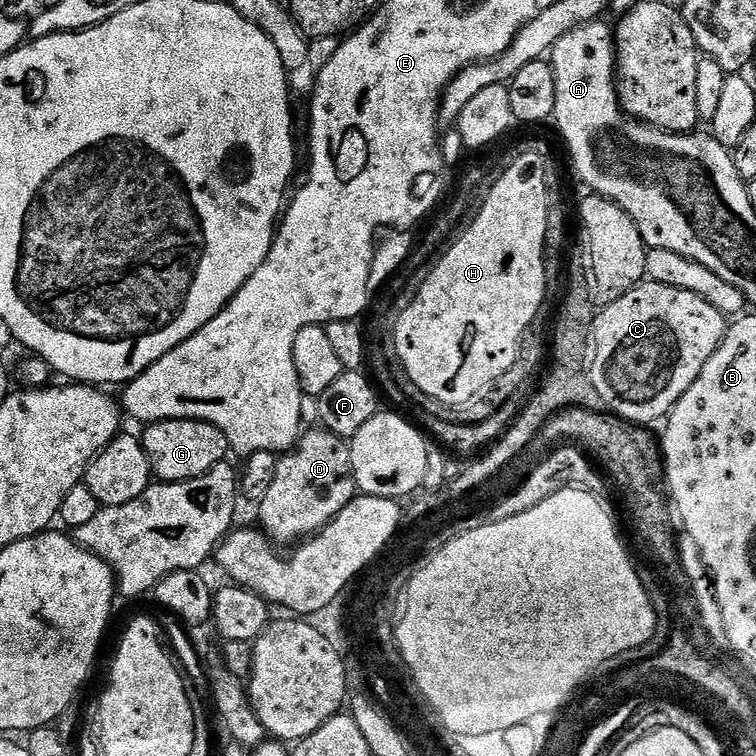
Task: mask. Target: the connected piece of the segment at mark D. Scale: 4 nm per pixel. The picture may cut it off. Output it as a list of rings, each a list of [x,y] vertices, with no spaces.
[[[316,426],[313,432],[305,431],[301,435],[291,452],[277,459],[274,482],[266,490],[266,498],[258,502],[259,527],[277,545],[292,546],[323,530],[357,495],[356,479],[352,477],[351,443]]]

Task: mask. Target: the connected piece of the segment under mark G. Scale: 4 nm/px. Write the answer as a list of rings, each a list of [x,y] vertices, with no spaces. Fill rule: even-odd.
[[[159,420],[156,424],[149,424],[142,432],[142,446],[148,455],[147,460],[152,463],[152,474],[157,481],[165,485],[183,484],[185,480],[199,480],[207,477],[208,471],[215,464],[224,460],[224,455],[229,455],[228,439],[218,426],[207,424],[201,420]]]

